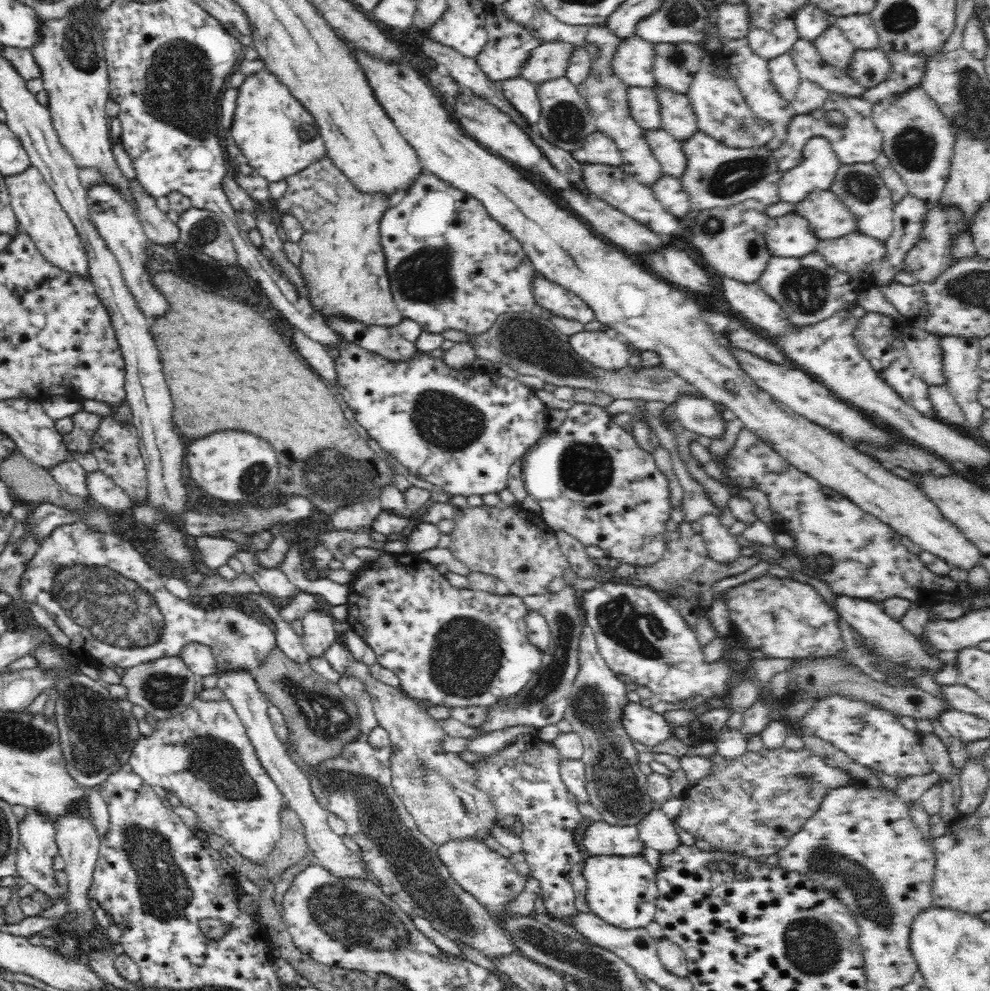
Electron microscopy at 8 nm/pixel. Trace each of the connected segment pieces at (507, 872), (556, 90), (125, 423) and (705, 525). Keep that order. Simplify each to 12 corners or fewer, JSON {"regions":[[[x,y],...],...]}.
{"regions":[[[476,835],[448,839],[438,856],[493,915],[527,877]],[[567,77],[536,84],[540,134],[573,151],[597,131]],[[104,403],[89,453],[137,504],[147,499],[134,411]],[[714,513],[697,520],[716,561],[740,555],[740,545]]]}

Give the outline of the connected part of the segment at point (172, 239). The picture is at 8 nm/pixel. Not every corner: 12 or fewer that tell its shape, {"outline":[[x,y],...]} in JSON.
{"outline":[[131,182],[137,216],[156,246],[181,242],[179,226],[157,208],[139,182]]}

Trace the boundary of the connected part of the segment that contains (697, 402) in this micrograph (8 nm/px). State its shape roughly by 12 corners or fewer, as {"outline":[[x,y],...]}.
{"outline":[[708,398],[670,408],[686,430],[724,440],[728,421]]}

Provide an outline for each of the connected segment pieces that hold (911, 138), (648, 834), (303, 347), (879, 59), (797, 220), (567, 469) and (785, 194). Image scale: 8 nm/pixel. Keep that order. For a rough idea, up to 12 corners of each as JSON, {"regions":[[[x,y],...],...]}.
{"regions":[[[921,88],[875,105],[908,194],[936,209],[955,133]],[[654,809],[637,831],[661,856],[682,846],[673,821]],[[292,325],[298,352],[335,384],[333,359],[324,345]],[[882,49],[856,50],[849,75],[864,88],[894,72]],[[798,214],[772,218],[774,256],[817,251],[817,231]],[[577,402],[524,455],[554,530],[630,566],[664,554],[664,470]],[[826,138],[808,140],[804,161],[784,171],[781,201],[831,190],[840,167]]]}

